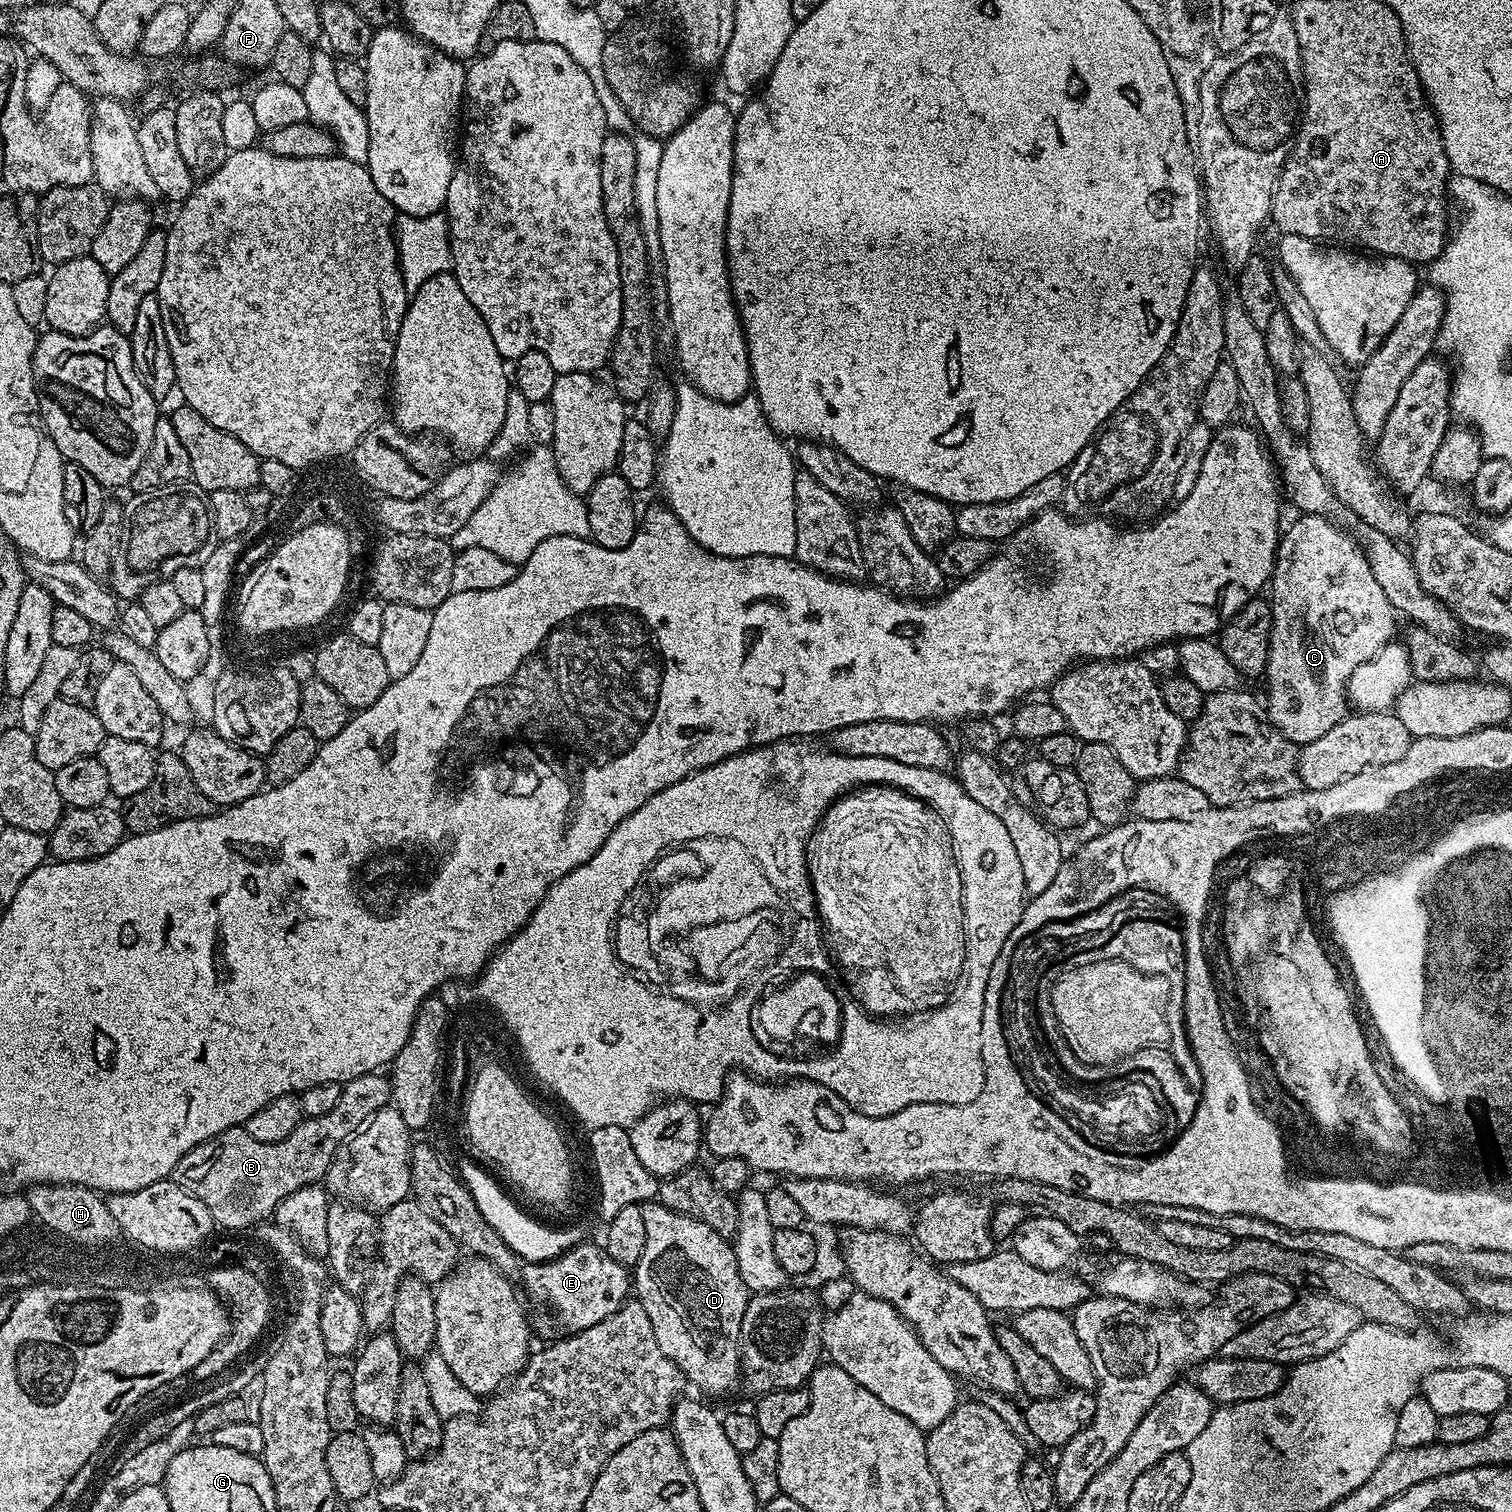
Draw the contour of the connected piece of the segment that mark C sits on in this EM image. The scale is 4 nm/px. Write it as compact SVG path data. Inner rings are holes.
M1297 515L1297 520L1292 525L1283 529L1280 544L1276 548L1276 567L1272 570L1272 579L1270 589L1270 603L1272 606L1272 633L1270 634L1270 650L1268 651L1268 671L1266 681L1268 680L1268 700L1266 699L1266 711L1272 725L1287 738L1290 743L1303 746L1310 742L1318 742L1322 734L1334 730L1338 722L1342 722L1350 714L1350 701L1348 699L1348 683L1358 670L1366 662L1370 662L1387 644L1393 643L1396 632L1396 620L1398 613L1392 608L1389 599L1386 598L1385 591L1378 586L1377 579L1374 578L1373 571L1370 570L1370 563L1367 562L1367 554L1357 544L1355 537L1349 534L1345 529L1333 524L1325 517Z

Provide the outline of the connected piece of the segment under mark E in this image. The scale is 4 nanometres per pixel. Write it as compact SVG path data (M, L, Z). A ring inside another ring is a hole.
M585 1242L577 1244L575 1248L564 1252L552 1260L541 1260L539 1263L525 1263L524 1288L528 1296L536 1304L548 1304L550 1311L556 1315L556 1324L568 1334L575 1334L586 1330L590 1326L598 1326L602 1318L610 1318L626 1303L630 1296L630 1272L627 1267L614 1258L610 1258L608 1251L599 1243Z

